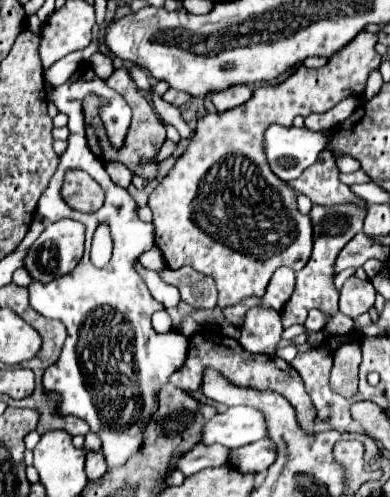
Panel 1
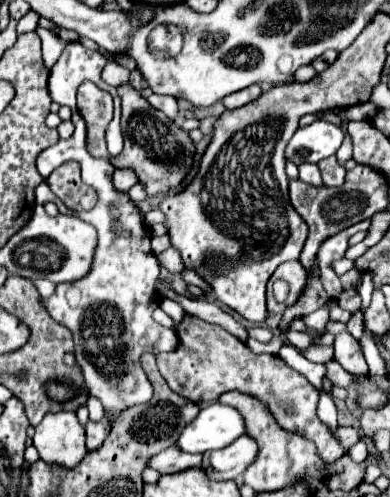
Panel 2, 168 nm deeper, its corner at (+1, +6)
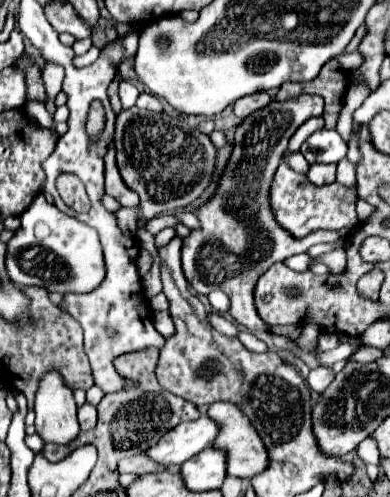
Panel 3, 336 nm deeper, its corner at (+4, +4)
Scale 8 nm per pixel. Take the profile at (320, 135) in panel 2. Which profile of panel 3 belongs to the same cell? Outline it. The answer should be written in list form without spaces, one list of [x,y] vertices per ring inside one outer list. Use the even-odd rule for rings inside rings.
[[[317,130],[313,132],[303,144],[301,154],[309,164],[317,162],[317,156],[321,152],[327,152],[327,162],[339,162],[347,154],[347,144],[341,140],[341,136],[335,130]]]

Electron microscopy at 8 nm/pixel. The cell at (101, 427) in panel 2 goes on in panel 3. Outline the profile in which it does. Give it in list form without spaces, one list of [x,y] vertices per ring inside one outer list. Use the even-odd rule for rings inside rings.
[[[85,404],[79,408],[79,422],[81,422],[81,432],[89,432],[97,426],[97,410],[91,404]]]

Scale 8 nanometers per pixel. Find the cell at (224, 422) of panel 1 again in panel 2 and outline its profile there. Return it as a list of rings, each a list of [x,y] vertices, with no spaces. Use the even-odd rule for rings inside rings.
[[[214,402],[202,408],[194,422],[184,428],[176,440],[176,448],[190,454],[204,454],[232,444],[244,432],[242,416],[234,408]]]

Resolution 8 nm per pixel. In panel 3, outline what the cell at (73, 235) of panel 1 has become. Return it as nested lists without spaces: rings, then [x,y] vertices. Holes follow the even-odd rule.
[[[37,194],[31,206],[21,214],[21,226],[7,242],[5,266],[17,286],[41,286],[53,292],[91,292],[105,278],[105,262],[99,236],[87,224],[59,212]]]

